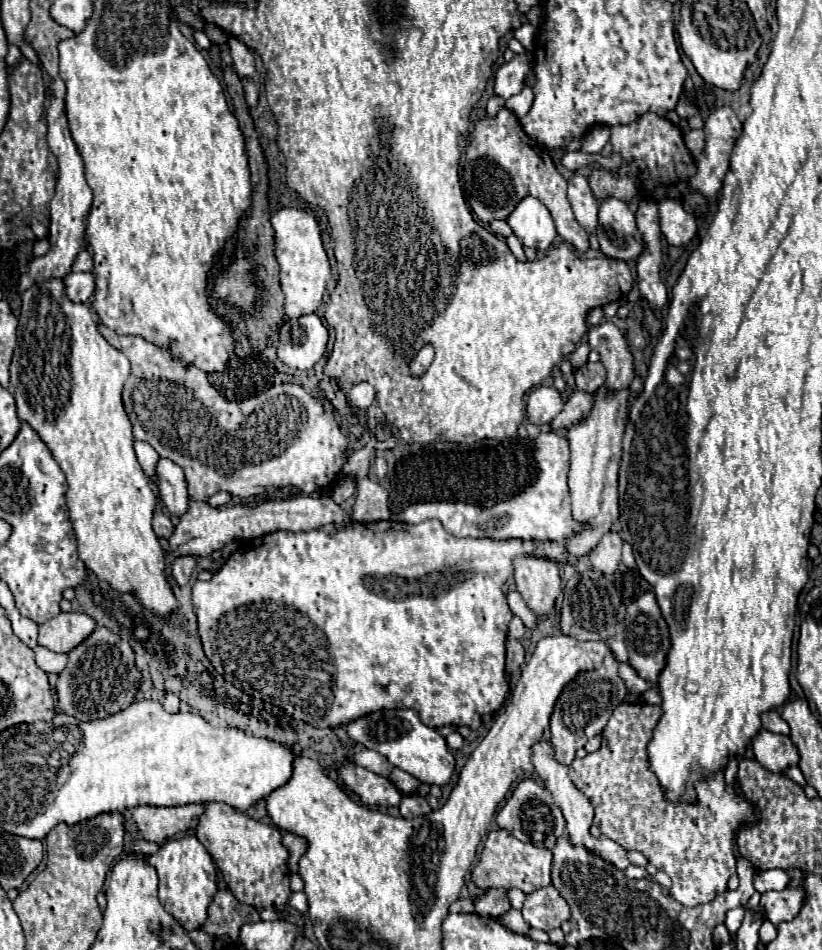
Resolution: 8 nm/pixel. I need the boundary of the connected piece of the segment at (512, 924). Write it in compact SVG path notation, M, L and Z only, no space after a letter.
M510 907L510 911L506 911L504 915L500 915L498 917L500 919L500 923L506 927L506 929L510 929L510 931L514 931L514 933L524 933L524 925L522 925L522 913L518 911L518 909L514 909L514 907Z

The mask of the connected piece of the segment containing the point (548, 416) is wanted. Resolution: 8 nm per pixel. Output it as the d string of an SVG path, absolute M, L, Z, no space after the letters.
M536 387L528 395L526 413L528 421L532 425L546 425L550 423L564 407L564 401L560 403L560 393L554 387Z

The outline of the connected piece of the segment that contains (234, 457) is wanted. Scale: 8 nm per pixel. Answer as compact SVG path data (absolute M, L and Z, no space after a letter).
M98 323L98 331L132 363L132 373L124 383L122 399L124 409L132 421L134 437L148 441L160 457L172 459L184 469L188 493L192 499L206 501L216 493L216 489L240 497L250 497L264 493L269 487L283 488L290 485L310 495L314 491L326 489L338 479L346 463L348 441L342 435L334 415L326 411L322 401L308 393L302 385L282 383L256 397L228 401L210 385L208 373L196 365L186 365L170 349L156 347L138 335L118 335L104 323Z

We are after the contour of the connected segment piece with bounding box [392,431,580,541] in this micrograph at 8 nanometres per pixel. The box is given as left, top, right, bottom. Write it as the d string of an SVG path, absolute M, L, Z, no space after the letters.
M554 431L550 433L540 433L536 437L536 443L534 443L534 459L536 459L536 465L538 465L538 479L534 485L530 485L528 489L524 489L520 495L508 499L508 501L502 501L494 507L474 507L474 505L468 505L468 503L450 503L450 501L430 501L430 503L416 503L416 505L410 505L402 511L402 515L392 515L394 521L404 521L404 523L422 523L426 519L438 519L444 529L448 533L452 533L454 537L474 537L474 539L480 539L480 537L490 537L490 539L496 539L496 541L506 541L506 539L522 539L522 541L562 541L566 539L568 535L572 535L572 531L578 531L580 529L580 523L576 523L570 515L570 493L568 493L568 485L566 485L566 475L568 475L568 457L570 457L570 451L568 451L568 441L560 435L556 435Z

